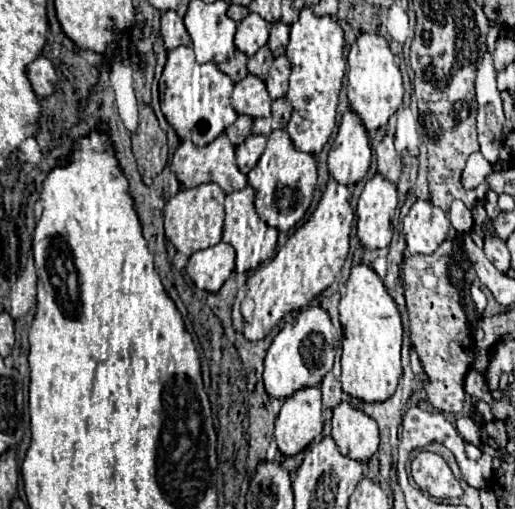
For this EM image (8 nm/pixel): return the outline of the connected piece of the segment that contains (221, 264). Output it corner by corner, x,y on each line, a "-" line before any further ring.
219,242
217,246
195,252
187,262
187,276
197,288
217,292
235,268
235,250
231,244

